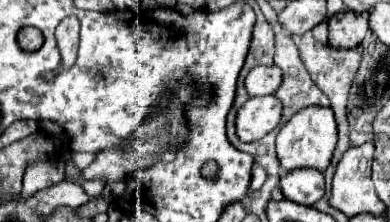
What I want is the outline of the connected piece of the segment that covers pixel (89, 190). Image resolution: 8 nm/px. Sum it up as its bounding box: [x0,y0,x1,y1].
[82,180,104,198]

